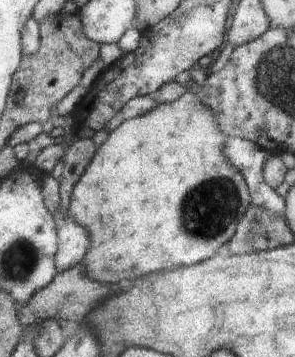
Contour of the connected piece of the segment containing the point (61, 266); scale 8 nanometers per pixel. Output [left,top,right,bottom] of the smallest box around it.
[54,207,90,273]

